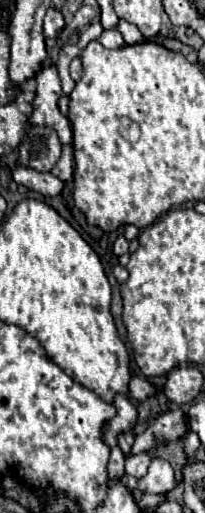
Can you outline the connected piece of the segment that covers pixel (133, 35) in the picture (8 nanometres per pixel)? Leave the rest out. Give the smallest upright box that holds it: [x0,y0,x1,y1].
[117,20,143,44]

